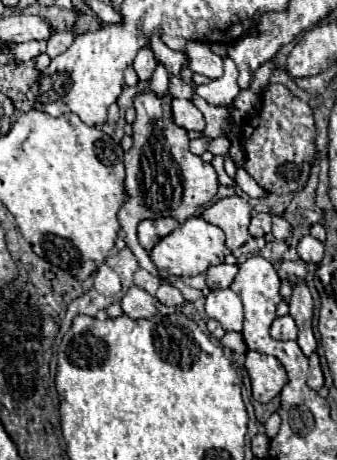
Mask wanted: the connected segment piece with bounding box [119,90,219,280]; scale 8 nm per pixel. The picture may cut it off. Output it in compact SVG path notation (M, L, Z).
M153 90L139 92L133 100L137 118L133 122L133 146L125 152L125 190L129 200L119 210L119 224L125 230L125 244L135 254L141 268L151 272L155 278L163 280L149 256L147 250L141 248L137 240L137 226L143 220L153 220L165 214L167 202L167 216L185 222L193 216L201 206L211 202L217 194L219 182L217 172L209 162L203 162L201 156L191 154L189 150L189 134L187 130L175 126L171 116L171 94L157 96Z

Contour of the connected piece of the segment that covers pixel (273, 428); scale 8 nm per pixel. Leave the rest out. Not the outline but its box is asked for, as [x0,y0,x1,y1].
[263,412,281,438]

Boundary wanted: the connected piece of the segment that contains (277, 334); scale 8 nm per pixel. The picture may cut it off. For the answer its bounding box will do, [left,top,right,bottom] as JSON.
[271,316,297,340]

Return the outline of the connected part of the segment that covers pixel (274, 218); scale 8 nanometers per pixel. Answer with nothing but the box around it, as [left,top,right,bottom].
[271,214,293,240]

